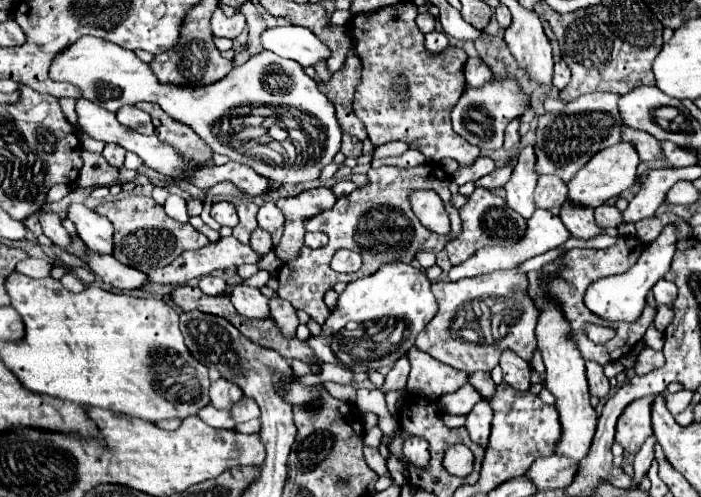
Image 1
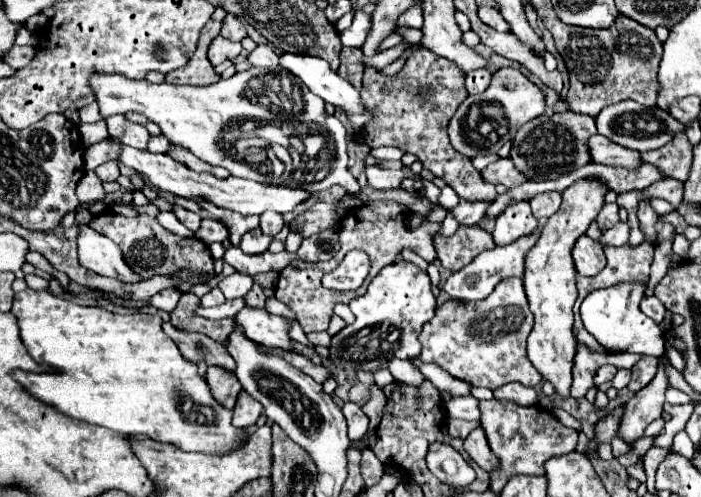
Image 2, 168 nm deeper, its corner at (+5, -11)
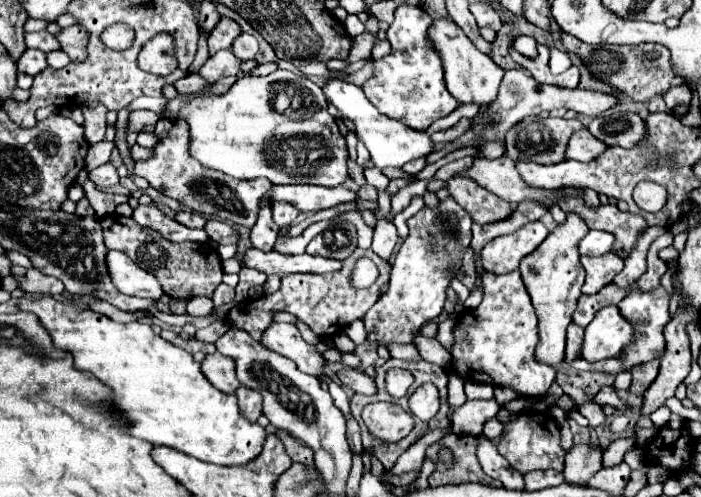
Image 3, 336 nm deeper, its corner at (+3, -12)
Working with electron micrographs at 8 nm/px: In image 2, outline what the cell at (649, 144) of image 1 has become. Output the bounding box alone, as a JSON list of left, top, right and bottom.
[587,135,641,169]

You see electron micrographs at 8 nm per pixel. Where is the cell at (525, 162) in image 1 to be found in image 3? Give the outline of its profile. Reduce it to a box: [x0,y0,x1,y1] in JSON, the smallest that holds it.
[481,220,549,274]

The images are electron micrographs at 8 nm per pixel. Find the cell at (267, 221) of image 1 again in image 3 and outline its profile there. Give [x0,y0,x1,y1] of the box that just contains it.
[273,202,299,228]

